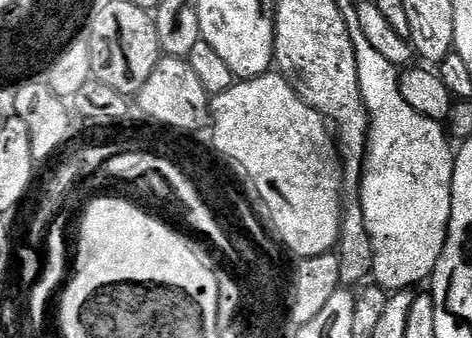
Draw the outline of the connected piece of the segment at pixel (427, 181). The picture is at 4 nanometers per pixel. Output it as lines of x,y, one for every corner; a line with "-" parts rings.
349,19
346,25
348,25
349,32
351,33
351,45
355,49
355,65
359,69
359,89
361,90
361,96
363,97
365,108
369,114
369,145
365,153
363,174
359,179
359,182
361,182
361,196
359,196
359,202
363,209
363,217
365,218
367,233
371,241
371,249
375,249
372,278
375,280
376,286
382,287
385,291
390,293
417,289
420,288
417,286
419,286
424,279
426,282
426,280
432,276
435,265
443,253
443,245
447,241
447,229
449,228
449,218
451,217
451,197
453,196
453,160
455,158
455,151
454,148
449,148
449,143
451,144
450,136
446,133
446,130
438,120
423,117
423,113
415,113
415,111
403,101
403,95
399,93
399,81
397,80
399,74
398,68
389,63
378,50
374,50
374,46
372,46
363,35
362,26
359,25
359,19

